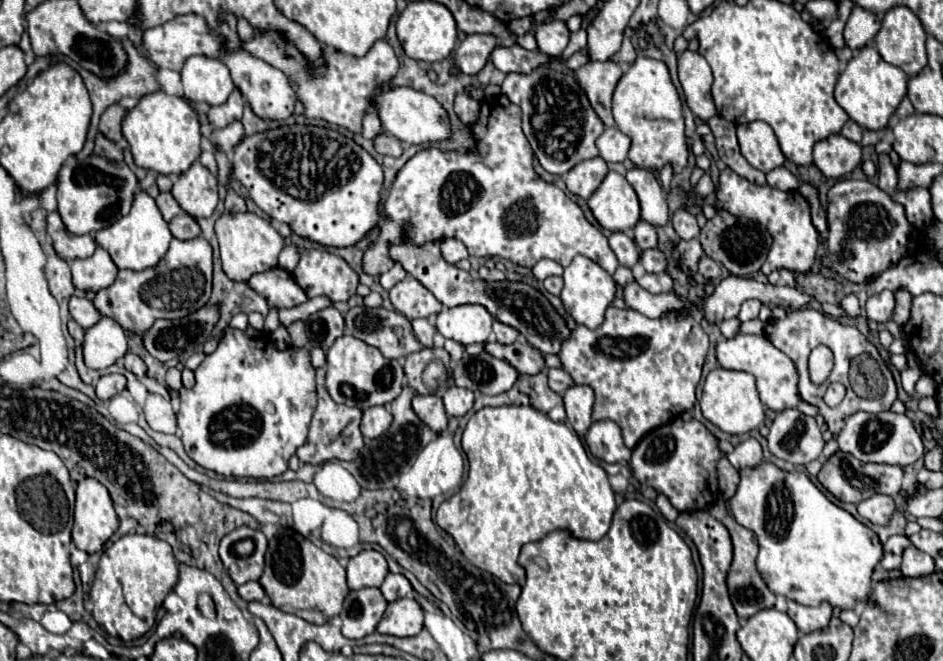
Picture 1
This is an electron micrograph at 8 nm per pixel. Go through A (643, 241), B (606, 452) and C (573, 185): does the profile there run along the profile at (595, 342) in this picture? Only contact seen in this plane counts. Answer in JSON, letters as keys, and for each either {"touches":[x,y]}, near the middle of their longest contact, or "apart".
{"A":"apart","B":{"touches":[619,430]},"C":"apart"}

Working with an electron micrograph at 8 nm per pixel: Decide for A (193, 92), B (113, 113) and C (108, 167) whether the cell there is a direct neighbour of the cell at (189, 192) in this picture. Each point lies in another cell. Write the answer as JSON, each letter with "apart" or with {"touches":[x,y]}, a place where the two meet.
{"A":"apart","B":"apart","C":"apart"}

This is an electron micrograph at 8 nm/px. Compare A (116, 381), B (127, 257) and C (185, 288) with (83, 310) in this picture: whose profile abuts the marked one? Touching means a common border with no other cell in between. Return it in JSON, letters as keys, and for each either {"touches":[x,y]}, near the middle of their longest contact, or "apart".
{"A":"apart","B":"apart","C":{"touches":[97,309]}}

